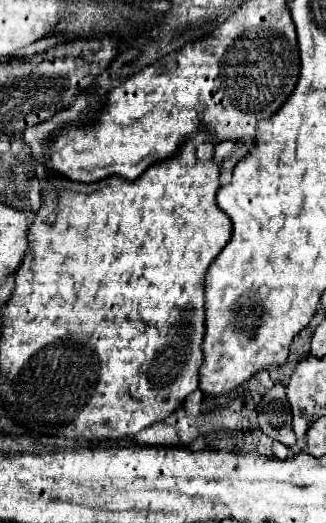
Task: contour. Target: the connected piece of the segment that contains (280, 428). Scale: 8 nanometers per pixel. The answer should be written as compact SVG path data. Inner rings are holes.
M276 381L274 387L262 397L256 411L258 411L260 429L268 437L288 447L296 443L296 437L292 433L292 419L290 419L290 405L286 399L286 387L280 381Z

